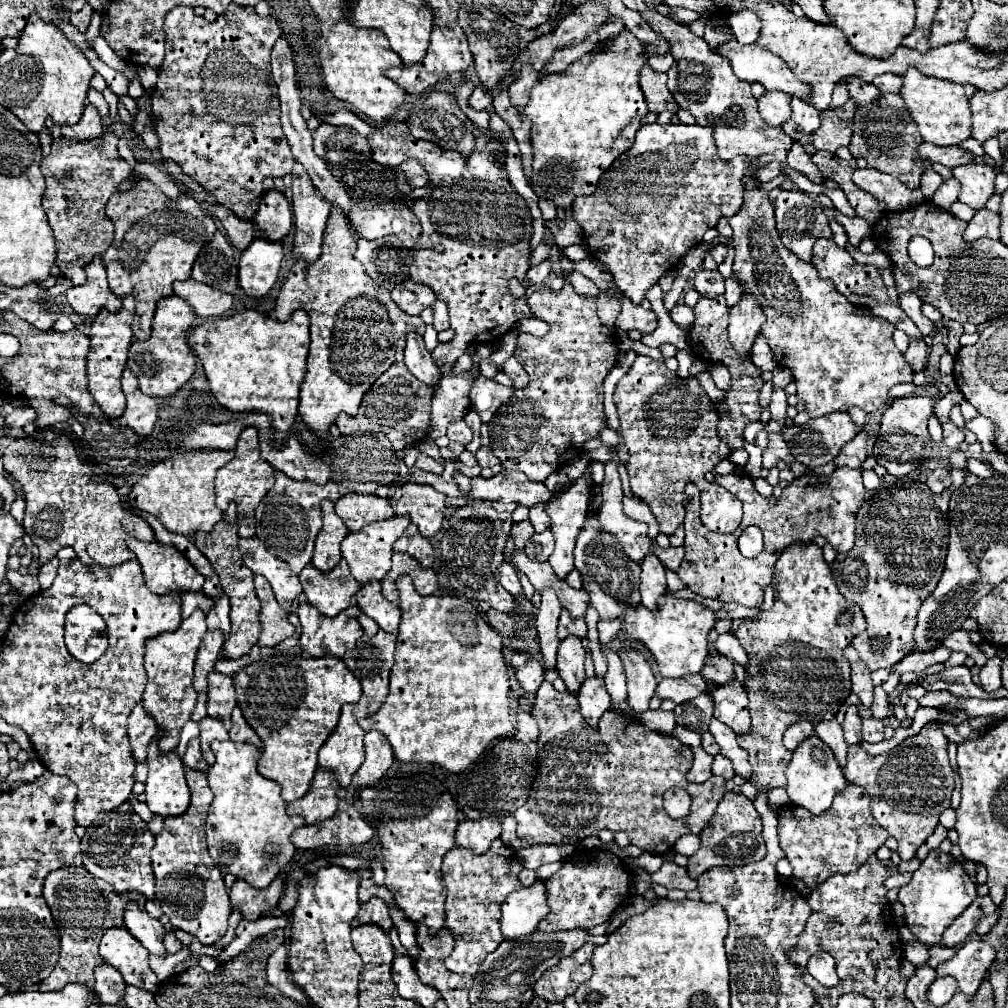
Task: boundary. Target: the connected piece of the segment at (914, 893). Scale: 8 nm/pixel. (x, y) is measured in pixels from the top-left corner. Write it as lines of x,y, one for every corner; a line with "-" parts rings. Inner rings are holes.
937,849
921,861
921,867
913,873
911,883
899,889
899,903
905,907
907,927
925,945
941,943
943,931
973,903
975,897
977,885
967,875
961,861
951,853
941,853

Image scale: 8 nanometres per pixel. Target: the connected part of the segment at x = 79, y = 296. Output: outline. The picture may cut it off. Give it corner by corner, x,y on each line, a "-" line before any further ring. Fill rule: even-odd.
95,257
85,267
85,273
87,273
85,285
71,287
65,293
73,311
79,315
97,315
105,307
113,313
119,311
121,299
107,285
107,275
105,275
105,267
101,263
101,257

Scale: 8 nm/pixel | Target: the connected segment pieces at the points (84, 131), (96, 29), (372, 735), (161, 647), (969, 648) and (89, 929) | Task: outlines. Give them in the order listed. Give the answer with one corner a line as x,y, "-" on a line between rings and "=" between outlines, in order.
89,103
79,119
77,125
63,125
61,127
63,137
67,139
77,139
77,141
87,141
87,139
97,139
103,135
103,121
97,109
93,109
93,105
=
93,12
90,25
85,34
87,41
91,44
98,36
100,36
100,26
103,15
100,12
=
379,731
365,733
365,761
361,769
353,775
351,787
363,789
363,787
375,785
391,767
393,759
395,757
393,757
391,745
=
195,609
191,617
183,619
177,631
163,633
147,641
145,669
149,681
143,693
143,705
147,707
147,713
151,713
151,717
157,721
159,729
163,731
163,737
159,739
161,751
173,751
177,747
181,729
191,719
191,713
197,705
197,691
193,689
193,667
197,659
197,649
201,647
205,633
207,633
205,613
201,609
=
957,631
957,633
949,635
949,637
943,641
943,645
945,645
949,651
963,651
963,653
967,653
968,656
973,658
978,656
978,659
974,660
979,667
982,667
988,661
978,646
973,645
973,643
969,641
969,633
967,633
967,631
=
69,865
51,871
45,877
43,897
51,909
55,927
61,937
61,953
51,975
39,985
39,991
63,989
67,983
95,983
93,971
97,965
103,965
103,957
99,957
99,941
107,929
125,927
123,911
127,909
129,901
125,895
115,893
107,881
99,877
95,879
95,875
83,869
83,865

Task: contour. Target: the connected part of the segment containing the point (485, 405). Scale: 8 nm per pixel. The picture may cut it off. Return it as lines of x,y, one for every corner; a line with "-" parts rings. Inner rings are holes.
479,377
473,387
471,387
471,405
473,409
479,411
481,415
481,421
483,423
489,423
491,417
495,415
495,411
505,403
509,401
509,397
515,393
517,389
511,385
511,387
505,387
501,383
497,383
495,379
487,379
487,377

